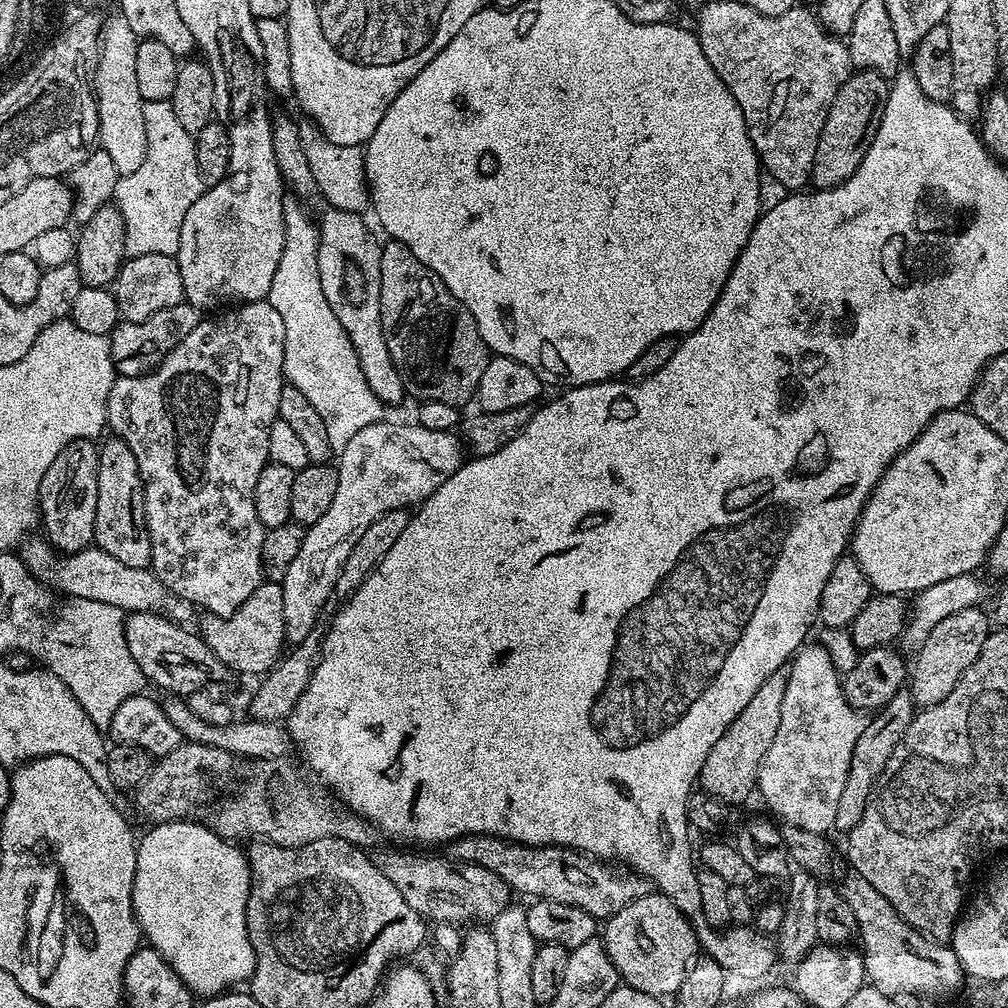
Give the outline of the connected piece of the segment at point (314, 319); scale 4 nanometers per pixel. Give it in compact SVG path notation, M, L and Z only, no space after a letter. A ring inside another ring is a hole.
M295 196L284 198L284 229L286 242L282 246L282 258L278 270L274 270L274 282L270 282L267 302L282 314L282 326L286 326L284 343L284 379L306 394L314 410L318 410L326 425L326 435L333 450L339 450L366 426L381 423L385 405L374 396L362 374L358 354L347 337L346 330L334 318L326 294L322 294L322 278L318 278L318 246L320 230L311 215L304 213L305 205Z

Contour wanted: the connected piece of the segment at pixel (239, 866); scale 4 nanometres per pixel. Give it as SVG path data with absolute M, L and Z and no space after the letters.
M187 819L174 820L171 822L160 822L143 837L138 840L136 850L136 869L134 870L134 882L132 883L132 909L136 915L136 921L140 927L143 939L154 949L162 954L164 961L170 965L182 978L182 982L188 985L188 989L197 997L207 998L218 996L222 992L235 989L243 982L251 981L252 971L256 963L254 962L254 950L250 946L250 938L246 930L246 902L250 894L250 882L252 881L252 871L248 868L248 858L243 851L236 849L235 843L226 841L221 836L216 835L211 827L200 824L188 824Z

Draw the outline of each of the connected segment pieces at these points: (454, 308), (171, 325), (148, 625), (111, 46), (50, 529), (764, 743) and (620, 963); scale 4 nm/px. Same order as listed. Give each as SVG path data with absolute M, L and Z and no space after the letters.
M388 238L383 241L380 249L380 261L382 262L382 298L380 299L380 309L382 310L382 330L385 332L387 349L390 350L390 358L401 376L404 383L404 391L409 397L417 396L417 401L433 400L434 402L446 402L450 406L460 408L464 404L473 403L476 395L476 387L482 378L482 370L486 370L490 353L488 348L482 342L482 334L478 334L478 326L474 322L474 318L470 314L470 310L466 310L466 306L462 306L462 302L458 302L458 298L454 298L454 294L450 294L450 290L442 282L442 278L438 278L438 274L434 274L422 262L418 262L418 258L414 258L412 251L402 242Z
M182 303L178 306L166 306L166 310L158 310L158 314L150 314L146 322L130 322L129 320L120 322L110 333L108 345L112 355L112 365L116 367L120 376L143 376L145 372L151 372L153 368L198 326L202 319L201 309L195 308L193 304Z
M135 612L124 621L126 644L130 646L130 658L138 662L145 681L165 688L168 694L191 694L211 689L211 684L220 684L230 676L225 664L206 646L195 631L177 624L157 612Z
M112 14L107 27L103 64L100 67L99 85L101 112L99 147L114 161L118 174L134 174L146 159L146 121L142 118L144 99L138 94L138 46L140 40L121 14Z
M76 440L59 452L43 475L39 486L41 525L50 544L67 554L89 547L93 542L93 524L98 504L97 454L92 440Z
M782 667L762 686L758 686L754 698L746 702L742 714L726 726L726 734L714 742L710 754L706 754L706 762L702 762L699 787L709 796L718 798L729 806L740 804L751 792L755 793L760 779L760 763L770 750L770 742L774 742L774 734L778 734L778 721L782 718L782 697L786 694L786 682L788 681L788 669Z
M653 890L649 896L630 902L606 921L602 928L604 949L627 987L642 990L642 994L672 998L675 997L678 986L682 986L688 965L698 952L698 932L692 929L692 924L693 921L682 914L680 907L671 898L659 890Z

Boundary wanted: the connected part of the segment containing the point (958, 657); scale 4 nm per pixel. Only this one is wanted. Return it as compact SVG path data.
M977 606L958 610L950 614L950 618L942 618L938 626L923 633L924 641L921 642L916 657L910 660L910 679L906 684L907 691L912 693L913 705L917 709L929 708L942 702L942 698L946 698L946 694L954 690L958 678L966 674L970 662L974 662L974 658L982 654L982 646L990 631L989 613L987 616L982 609L983 607Z

